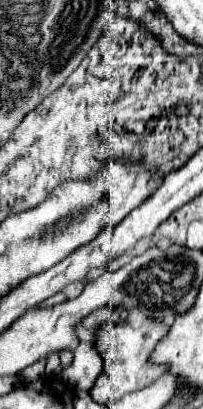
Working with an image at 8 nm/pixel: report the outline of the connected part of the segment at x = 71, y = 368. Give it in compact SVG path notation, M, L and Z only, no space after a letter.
M80 341L80 345L74 351L74 361L62 371L62 379L74 389L90 391L100 373L102 373L100 353L94 349L90 341Z

